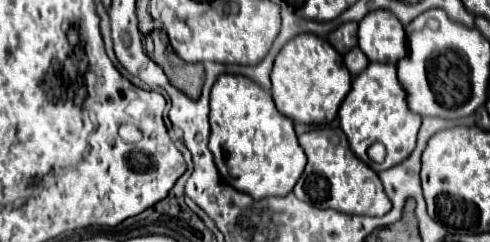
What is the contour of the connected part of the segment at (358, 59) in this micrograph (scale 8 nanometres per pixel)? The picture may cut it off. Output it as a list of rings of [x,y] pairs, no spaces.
[[[353,47],[349,53],[343,55],[343,59],[345,59],[345,65],[347,65],[351,77],[359,75],[359,71],[363,71],[363,67],[367,67],[367,63],[369,63],[367,57],[363,55],[363,51],[359,51],[359,47]]]

